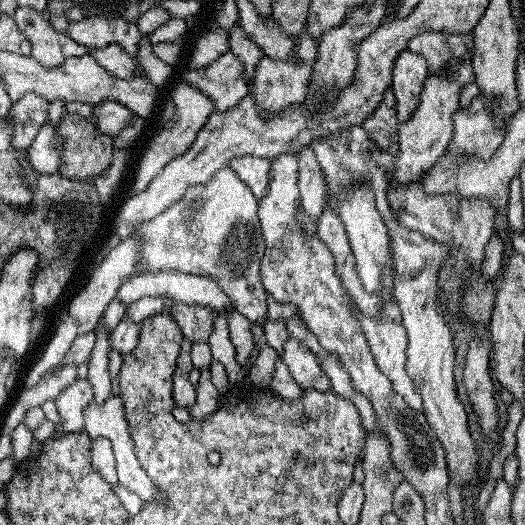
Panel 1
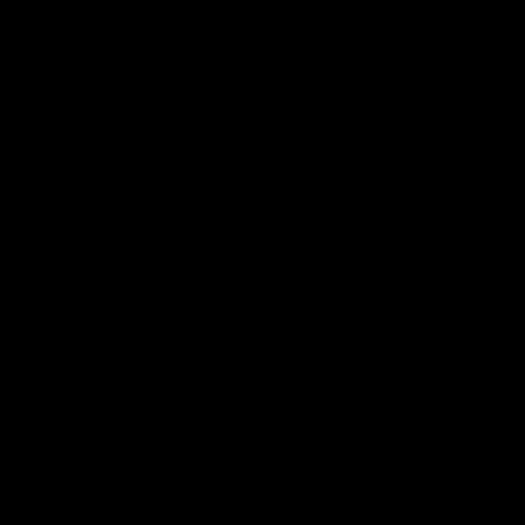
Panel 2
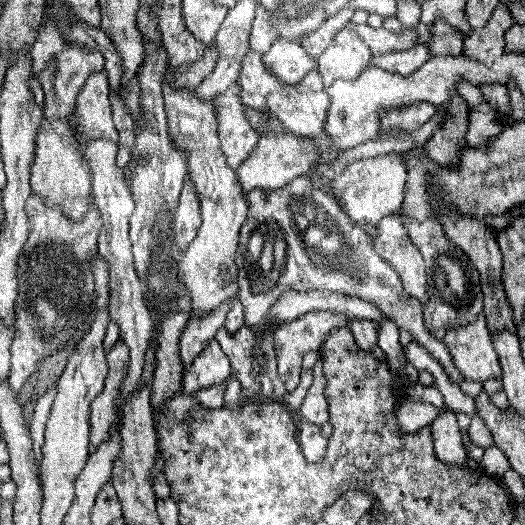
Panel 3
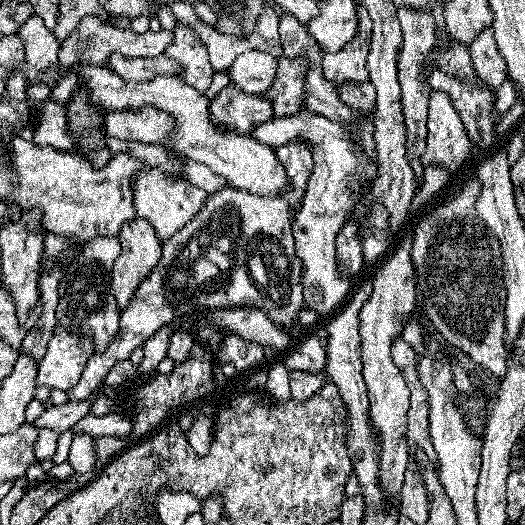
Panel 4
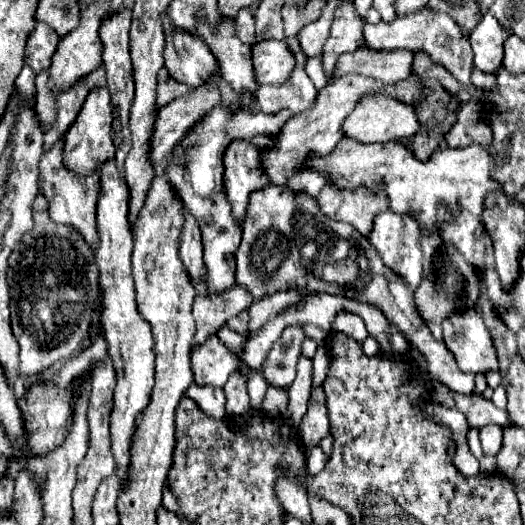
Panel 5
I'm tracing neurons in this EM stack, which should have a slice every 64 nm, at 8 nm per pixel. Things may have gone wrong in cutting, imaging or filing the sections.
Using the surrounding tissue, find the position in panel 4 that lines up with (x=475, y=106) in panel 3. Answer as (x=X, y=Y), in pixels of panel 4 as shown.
(x=53, y=111)

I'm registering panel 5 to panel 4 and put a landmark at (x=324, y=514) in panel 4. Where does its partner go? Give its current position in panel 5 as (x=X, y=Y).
(x=194, y=522)

